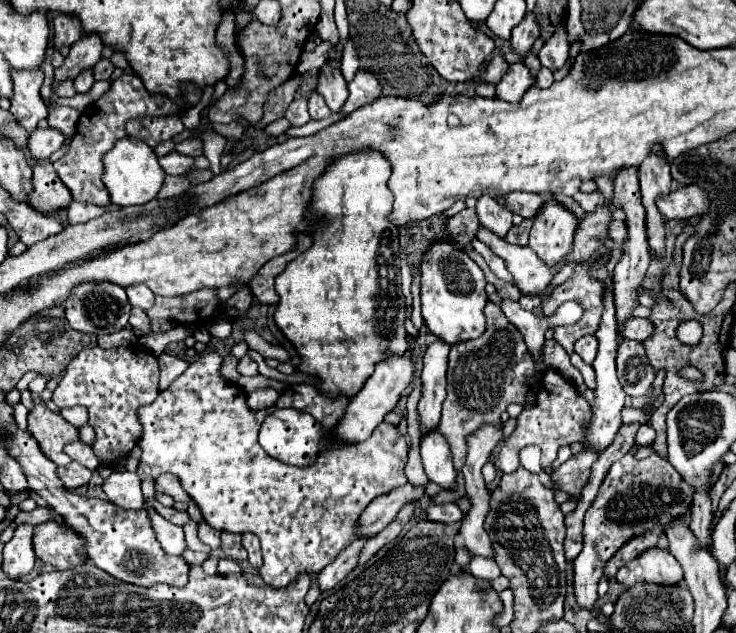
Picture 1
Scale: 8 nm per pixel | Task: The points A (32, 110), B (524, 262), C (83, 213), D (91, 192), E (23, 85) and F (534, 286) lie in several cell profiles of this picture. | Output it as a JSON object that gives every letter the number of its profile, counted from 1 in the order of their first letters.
{"A":1,"B":2,"C":3,"D":4,"E":1,"F":2}

